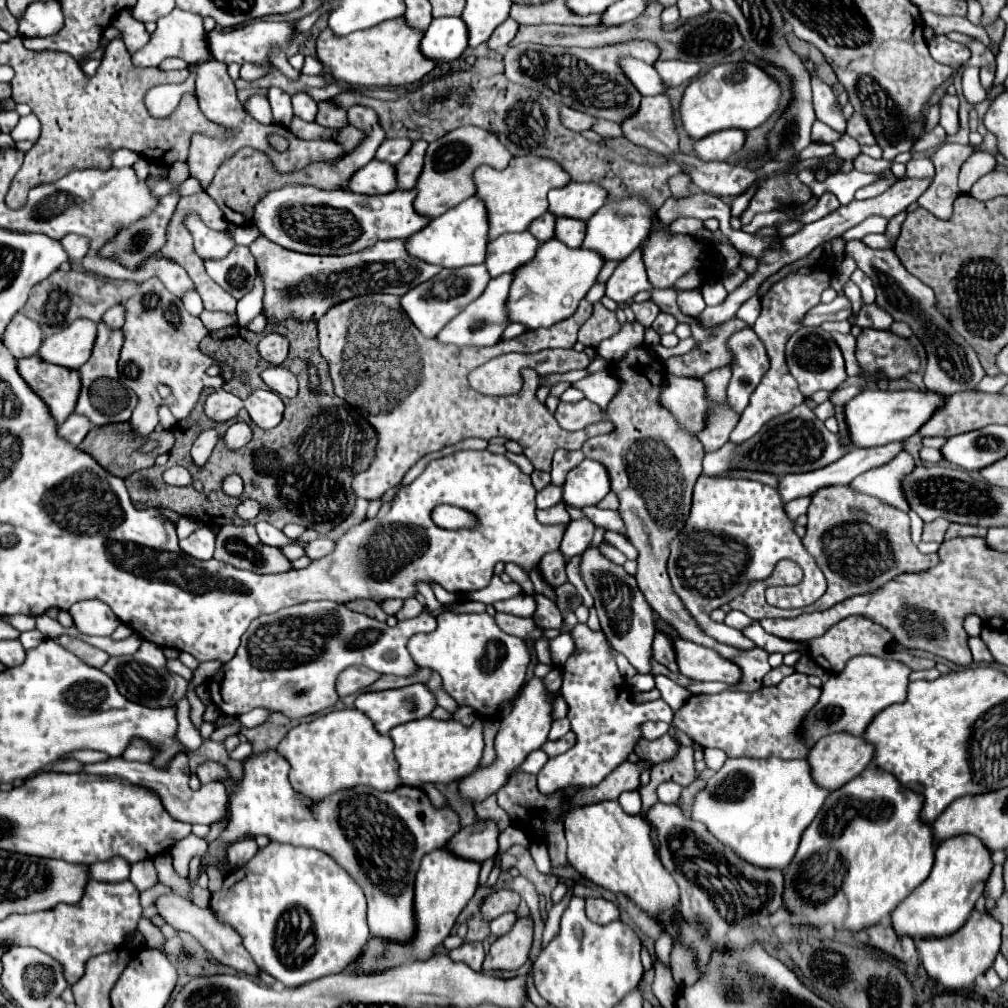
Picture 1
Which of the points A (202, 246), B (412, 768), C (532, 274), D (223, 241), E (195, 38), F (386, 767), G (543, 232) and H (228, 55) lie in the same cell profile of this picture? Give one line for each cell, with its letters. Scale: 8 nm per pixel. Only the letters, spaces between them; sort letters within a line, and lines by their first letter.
A D
B
C
E
F
G
H

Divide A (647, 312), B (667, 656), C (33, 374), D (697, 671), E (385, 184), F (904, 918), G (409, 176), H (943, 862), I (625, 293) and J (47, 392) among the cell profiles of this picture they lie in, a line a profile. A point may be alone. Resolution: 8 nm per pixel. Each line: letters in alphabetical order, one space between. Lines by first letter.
A
B
C J
D
E
F H
G
I

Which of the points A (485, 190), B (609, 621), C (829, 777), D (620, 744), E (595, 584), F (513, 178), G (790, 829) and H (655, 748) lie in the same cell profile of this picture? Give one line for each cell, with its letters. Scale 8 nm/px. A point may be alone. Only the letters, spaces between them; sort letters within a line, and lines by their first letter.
A F
B E
C
D
G
H

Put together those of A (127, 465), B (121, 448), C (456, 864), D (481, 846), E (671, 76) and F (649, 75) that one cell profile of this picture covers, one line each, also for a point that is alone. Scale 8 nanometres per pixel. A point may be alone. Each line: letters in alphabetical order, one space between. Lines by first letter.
A B
C
D
E
F

